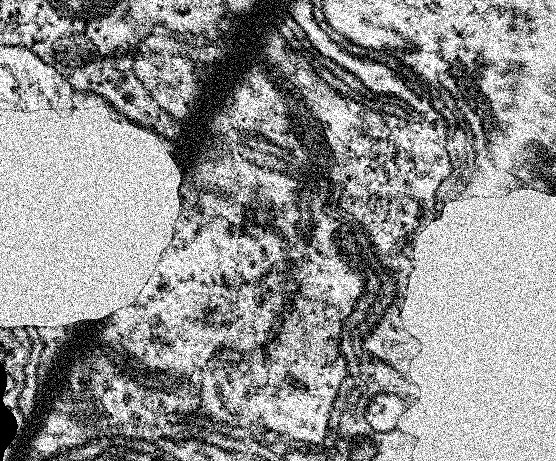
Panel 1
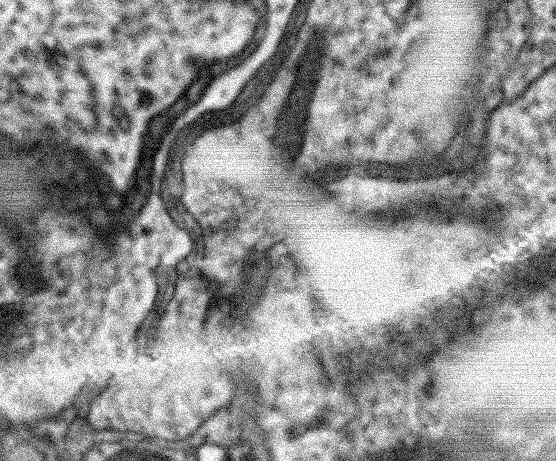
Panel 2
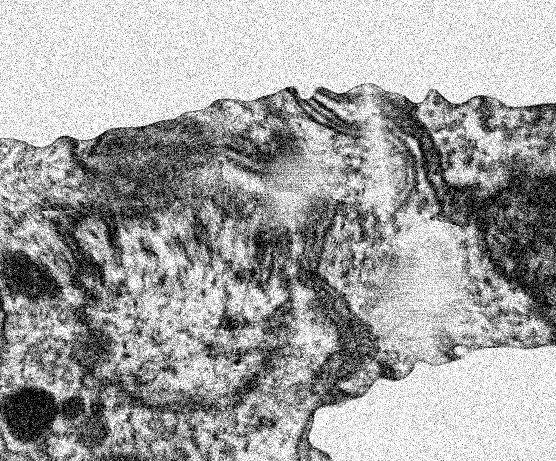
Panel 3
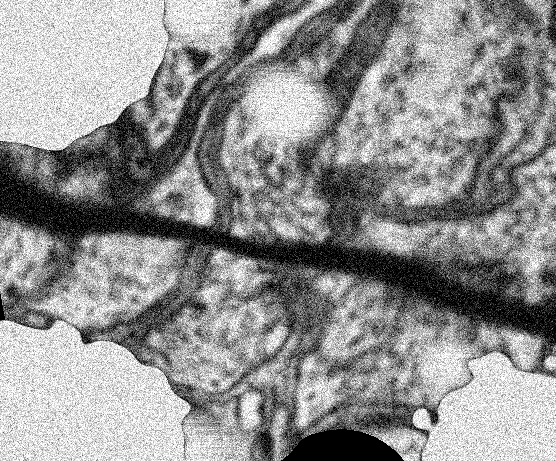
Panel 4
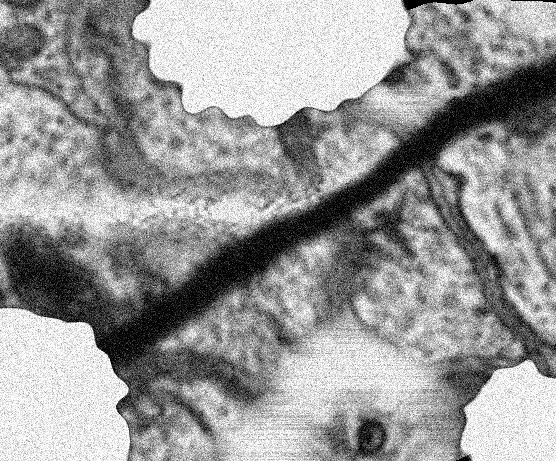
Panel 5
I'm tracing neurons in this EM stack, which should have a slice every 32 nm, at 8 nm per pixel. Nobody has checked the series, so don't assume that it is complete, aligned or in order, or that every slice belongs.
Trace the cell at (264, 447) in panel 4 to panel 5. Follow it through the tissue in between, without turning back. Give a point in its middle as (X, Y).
(372, 435)

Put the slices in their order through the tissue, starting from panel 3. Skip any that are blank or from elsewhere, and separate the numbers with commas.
3, 1, 2, 5, 4

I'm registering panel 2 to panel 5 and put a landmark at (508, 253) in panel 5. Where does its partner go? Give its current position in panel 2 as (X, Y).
(124, 322)

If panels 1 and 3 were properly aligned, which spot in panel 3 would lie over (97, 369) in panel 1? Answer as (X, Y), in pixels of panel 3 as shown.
(111, 393)

